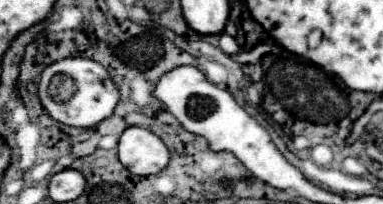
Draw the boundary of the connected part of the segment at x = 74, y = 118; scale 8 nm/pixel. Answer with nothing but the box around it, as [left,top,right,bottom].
[37,57,119,127]

